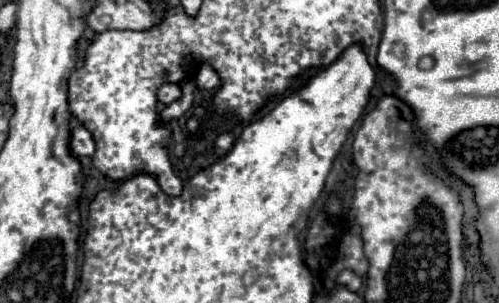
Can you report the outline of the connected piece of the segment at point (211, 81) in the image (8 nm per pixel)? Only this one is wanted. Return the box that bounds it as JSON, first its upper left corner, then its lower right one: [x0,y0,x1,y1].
[195,63,219,91]

